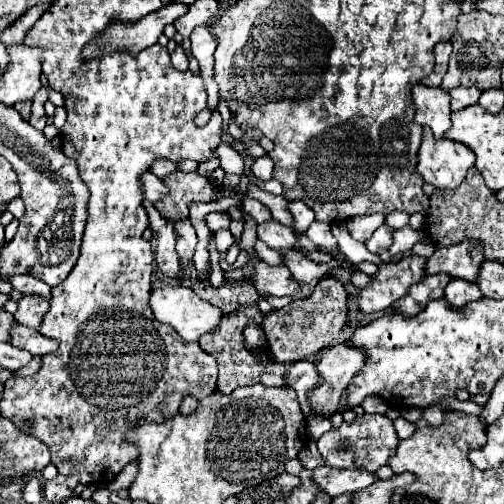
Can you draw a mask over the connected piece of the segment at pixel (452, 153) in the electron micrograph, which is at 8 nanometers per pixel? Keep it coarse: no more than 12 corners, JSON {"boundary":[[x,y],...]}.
{"boundary":[[423,127],[417,173],[455,189],[475,163],[467,145],[435,139]]}

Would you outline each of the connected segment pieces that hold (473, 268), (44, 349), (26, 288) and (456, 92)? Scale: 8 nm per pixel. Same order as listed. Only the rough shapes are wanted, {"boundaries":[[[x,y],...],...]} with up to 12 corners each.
{"boundaries":[[[463,241],[427,259],[425,275],[475,283],[483,245]],[[15,325],[11,345],[35,357],[53,353],[59,343],[33,327]],[[13,275],[11,287],[23,295],[51,299],[51,287],[29,275]],[[475,87],[451,89],[451,109],[475,105],[481,91]]]}

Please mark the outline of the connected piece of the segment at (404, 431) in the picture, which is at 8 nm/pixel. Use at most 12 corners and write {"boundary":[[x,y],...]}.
{"boundary":[[403,417],[395,419],[395,431],[399,439],[411,437],[417,429]]}

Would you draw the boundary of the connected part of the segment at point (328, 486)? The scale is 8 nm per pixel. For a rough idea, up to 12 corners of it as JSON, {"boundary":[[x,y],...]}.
{"boundary":[[313,469],[313,483],[329,497],[375,483],[365,469]]}

